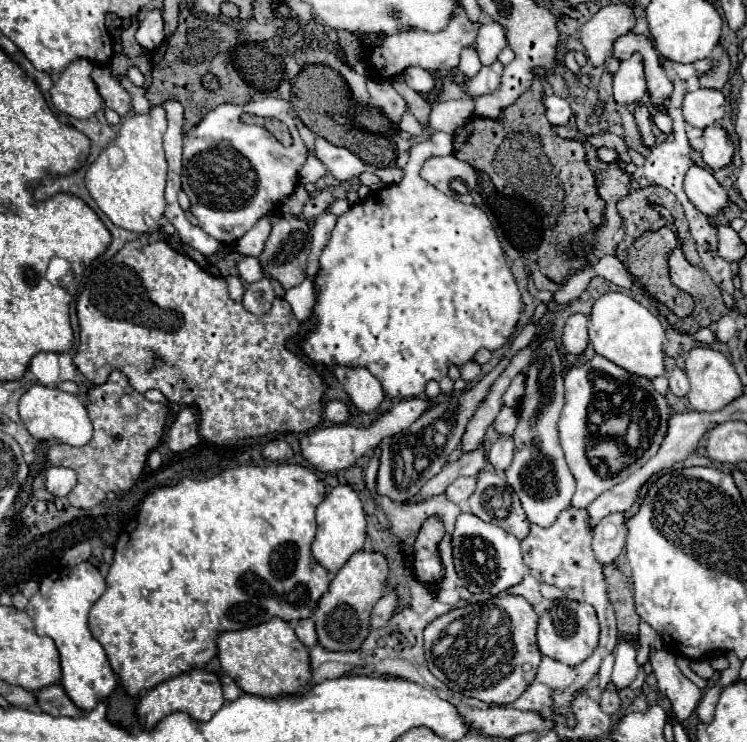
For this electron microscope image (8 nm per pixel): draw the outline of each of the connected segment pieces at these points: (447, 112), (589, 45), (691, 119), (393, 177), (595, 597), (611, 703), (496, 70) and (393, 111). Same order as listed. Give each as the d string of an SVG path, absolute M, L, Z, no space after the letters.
M472 98L434 102L428 126L432 130L442 130L442 132L454 134L458 128L462 128L468 122L468 118L472 114L474 114L474 100Z
M610 4L596 12L580 30L580 42L586 50L588 60L594 66L604 66L606 58L612 56L612 46L616 38L628 34L634 28L636 20L630 6Z
M698 88L688 92L684 98L684 118L688 124L706 128L716 124L726 112L726 98L722 90L714 88Z
M394 166L394 168L378 168L376 174L378 174L386 184L398 184L398 182L402 180L402 176L404 176L404 170L398 168L398 166Z
M568 508L556 518L556 522L550 528L540 528L540 526L532 524L530 534L522 540L522 554L524 554L524 564L530 568L532 576L538 582L546 582L546 584L560 588L572 600L592 604L598 614L598 620L600 620L600 644L586 662L576 666L578 680L564 690L556 690L556 712L566 714L568 724L572 726L572 714L568 714L568 710L564 710L564 702L568 702L568 694L572 694L572 690L580 690L580 686L586 686L592 680L592 676L600 668L600 662L612 652L612 646L616 646L616 642L618 642L616 616L614 616L614 608L606 594L608 582L602 572L602 564L596 560L596 556L592 552L592 526L588 522L588 512Z
M606 688L606 690L602 692L600 706L602 706L602 710L604 710L606 714L618 712L618 710L620 710L620 696L618 696L618 692L612 690L612 688Z
M498 60L492 62L490 66L482 66L482 70L476 76L466 80L466 86L464 86L466 94L472 98L478 98L478 96L496 92L500 88L502 70L504 70L504 66Z
M368 78L366 88L370 94L370 104L384 110L384 114L388 114L388 118L398 124L404 110L408 110L408 108L406 108L404 98L390 86L390 82L378 80L378 78Z

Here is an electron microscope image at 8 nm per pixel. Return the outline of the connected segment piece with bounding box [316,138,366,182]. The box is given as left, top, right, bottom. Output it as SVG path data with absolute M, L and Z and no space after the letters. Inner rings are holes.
M316 138L316 156L340 182L358 178L366 170L366 164L358 156L354 156L348 148L338 148L324 138Z

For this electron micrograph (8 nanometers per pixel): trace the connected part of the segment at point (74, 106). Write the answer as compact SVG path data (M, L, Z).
M76 60L60 74L60 80L50 90L52 102L60 112L72 118L90 118L104 108L104 100L90 78L92 70L92 62Z

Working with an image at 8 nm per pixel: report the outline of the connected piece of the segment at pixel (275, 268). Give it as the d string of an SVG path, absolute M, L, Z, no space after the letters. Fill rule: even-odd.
M288 214L288 216L280 218L280 222L272 228L272 234L264 246L264 254L260 256L260 262L262 262L264 272L278 278L282 282L284 290L288 290L288 288L304 282L308 250L310 250L310 226L308 226L308 222L298 218L298 216Z

